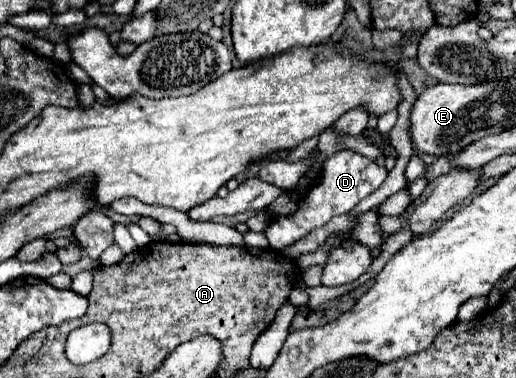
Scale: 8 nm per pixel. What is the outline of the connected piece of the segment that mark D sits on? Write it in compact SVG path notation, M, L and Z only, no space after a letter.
M342 150L338 154L334 154L332 158L328 158L324 162L324 170L322 170L322 180L318 180L298 202L298 210L294 216L290 218L278 218L272 220L266 228L266 236L268 242L274 250L282 250L284 246L294 244L296 240L304 238L308 232L312 232L314 228L324 226L330 218L350 212L360 200L364 200L366 196L370 196L372 192L376 192L380 188L380 184L384 184L388 176L388 170L384 166L378 166L374 160L356 154L352 150Z

